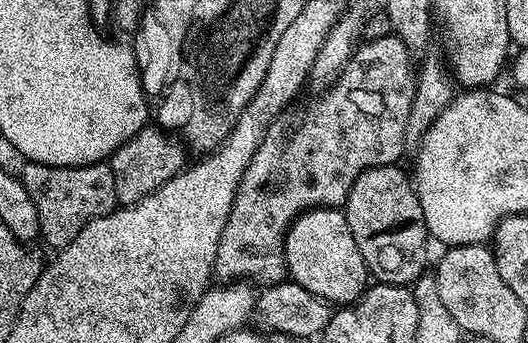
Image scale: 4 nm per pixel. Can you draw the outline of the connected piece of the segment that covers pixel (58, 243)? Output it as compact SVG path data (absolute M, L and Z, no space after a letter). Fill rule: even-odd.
M32 161L24 167L21 179L28 195L32 195L32 203L36 203L41 240L46 240L54 251L68 247L88 222L107 217L118 205L114 176L106 163L52 167Z

